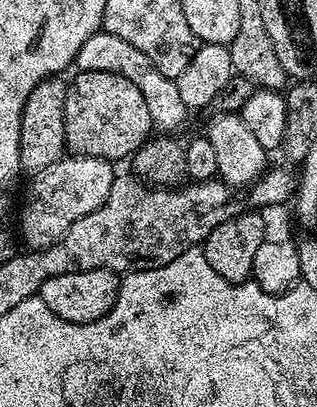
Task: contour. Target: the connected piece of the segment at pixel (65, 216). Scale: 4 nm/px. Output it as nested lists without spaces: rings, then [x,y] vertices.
[[[66,155],[64,158],[56,160],[51,166],[47,166],[47,170],[36,173],[32,177],[33,180],[29,184],[29,189],[25,192],[25,201],[19,204],[19,236],[30,244],[30,249],[40,250],[50,248],[56,240],[63,238],[63,234],[75,222],[79,222],[79,218],[83,218],[87,214],[91,214],[95,210],[99,210],[99,206],[103,206],[103,202],[107,198],[107,194],[111,194],[111,182],[115,175],[114,165],[103,158],[91,158],[90,156]]]

